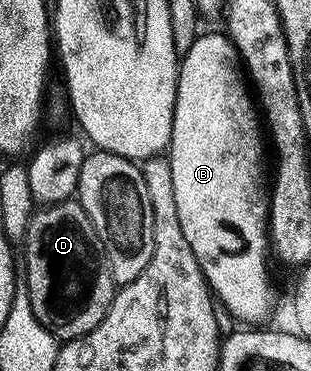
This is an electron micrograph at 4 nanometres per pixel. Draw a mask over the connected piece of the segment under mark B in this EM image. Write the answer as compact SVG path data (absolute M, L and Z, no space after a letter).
M224 31L207 32L198 35L191 50L180 57L177 69L177 105L173 107L173 129L167 149L175 185L175 210L179 210L179 226L183 226L187 243L195 250L205 281L220 307L225 307L235 319L242 320L245 323L242 325L261 326L273 312L273 284L269 281L271 188L267 183L267 172L265 176L267 140L236 45Z

